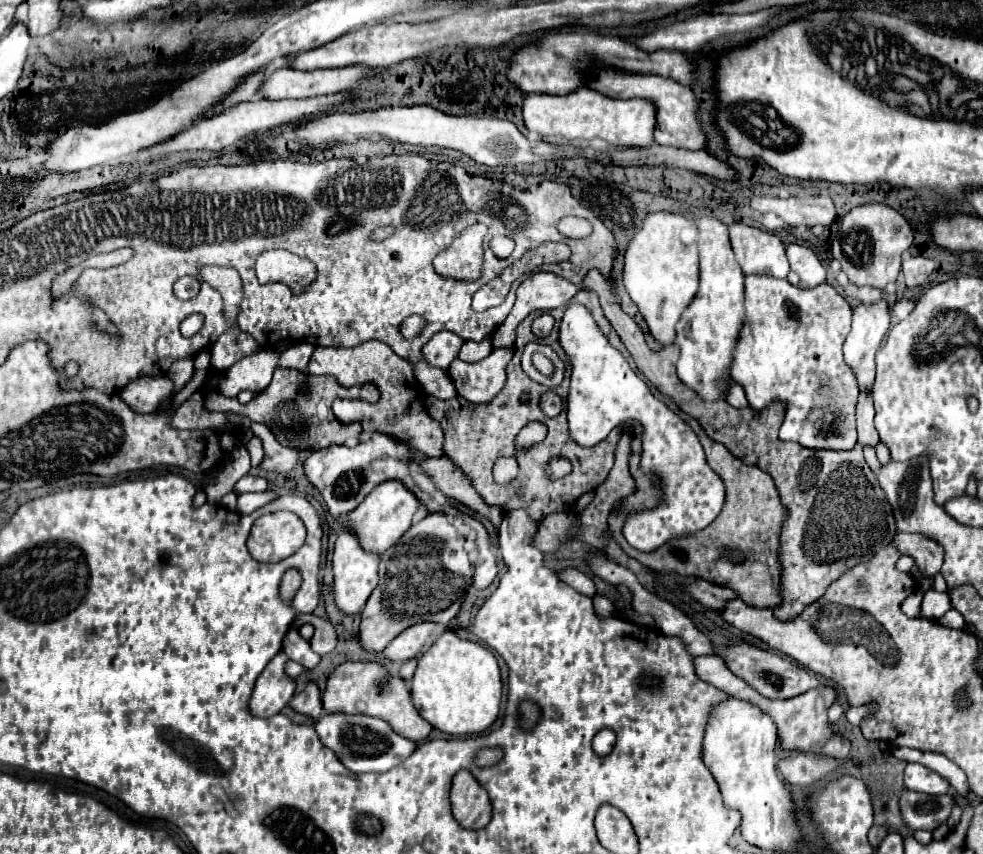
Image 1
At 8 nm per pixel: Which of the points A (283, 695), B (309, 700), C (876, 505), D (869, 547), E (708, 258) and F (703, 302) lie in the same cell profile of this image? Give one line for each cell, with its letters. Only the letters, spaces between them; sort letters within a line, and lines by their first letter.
A
B
C D
E F

